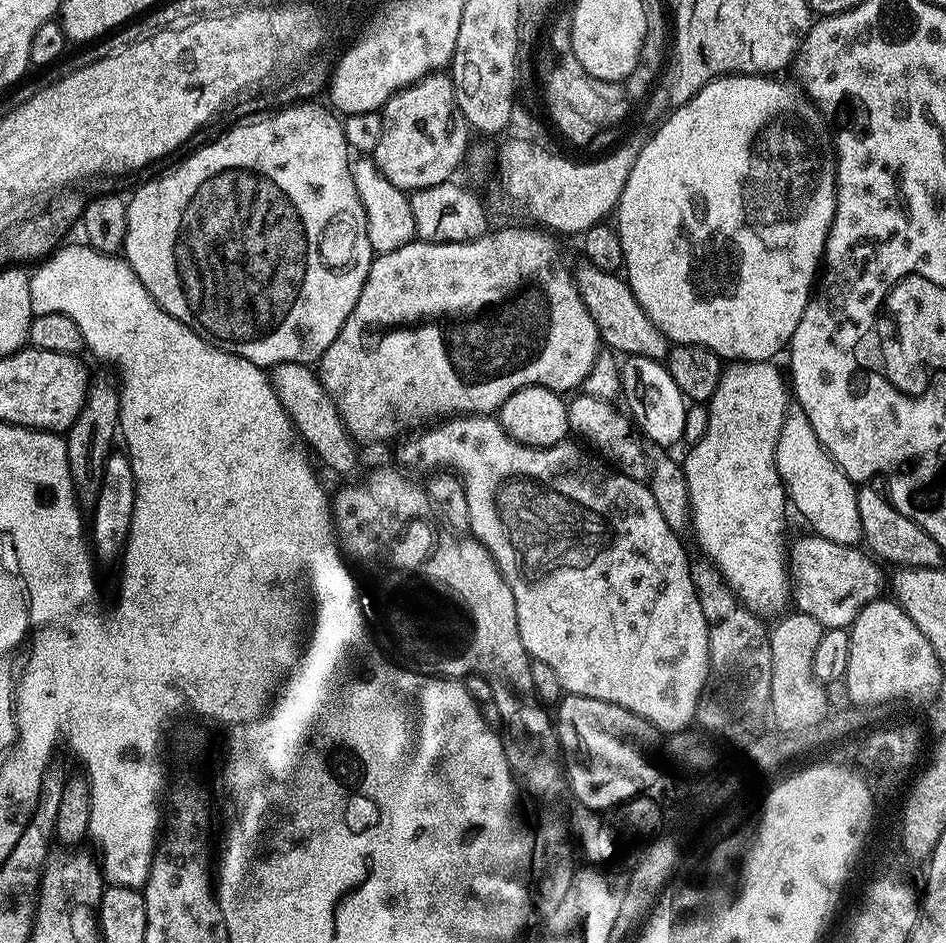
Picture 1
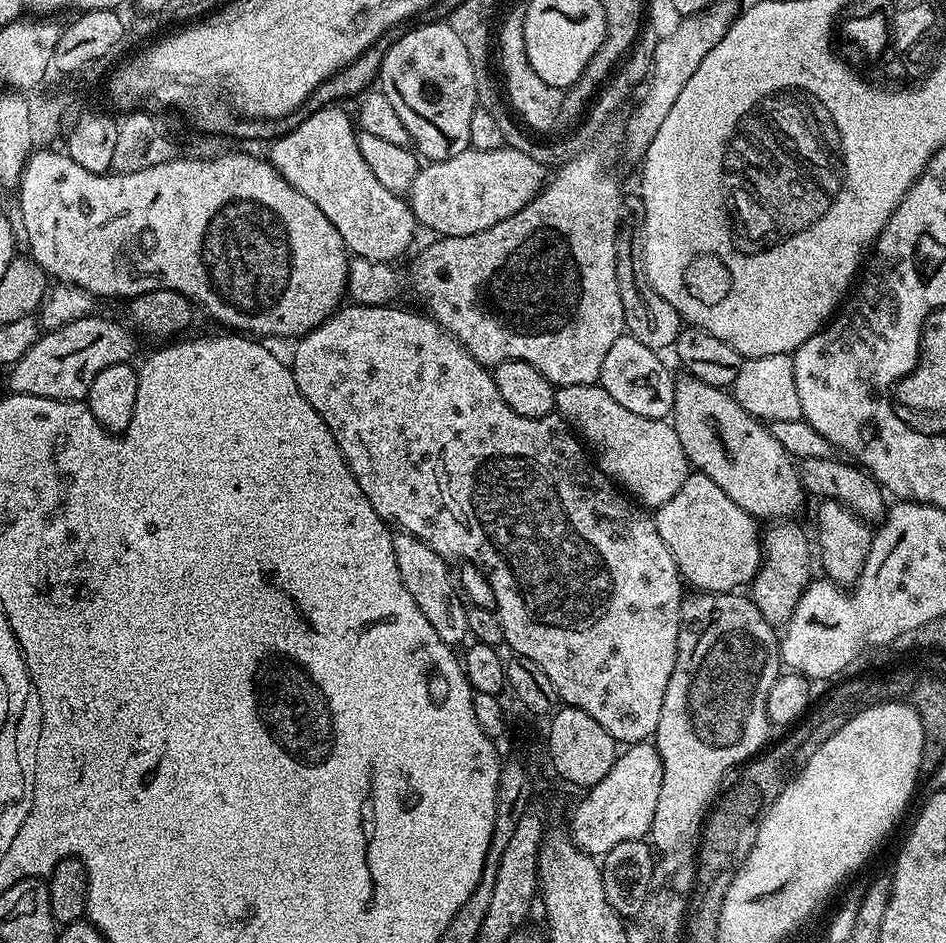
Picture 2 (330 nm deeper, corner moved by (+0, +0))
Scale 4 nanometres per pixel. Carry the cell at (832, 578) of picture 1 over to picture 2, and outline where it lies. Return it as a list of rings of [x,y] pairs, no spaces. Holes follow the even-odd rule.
[[[693,471],[682,482],[682,490],[670,498],[661,508],[655,509],[654,519],[658,534],[662,534],[662,542],[670,550],[674,562],[680,567],[681,577],[688,580],[698,592],[731,592],[739,589],[739,584],[751,585],[756,577],[756,571],[762,563],[762,532],[758,525],[757,517],[750,515],[746,510],[739,508],[706,474]]]

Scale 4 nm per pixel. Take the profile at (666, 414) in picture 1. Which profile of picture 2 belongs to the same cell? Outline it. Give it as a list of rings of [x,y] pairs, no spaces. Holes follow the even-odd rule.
[[[620,336],[602,362],[598,383],[614,402],[626,406],[626,410],[634,410],[634,414],[642,414],[642,418],[663,420],[671,417],[676,401],[676,382],[673,373],[668,373],[667,366],[656,356],[659,355],[653,349],[642,346],[642,342],[632,336]]]

